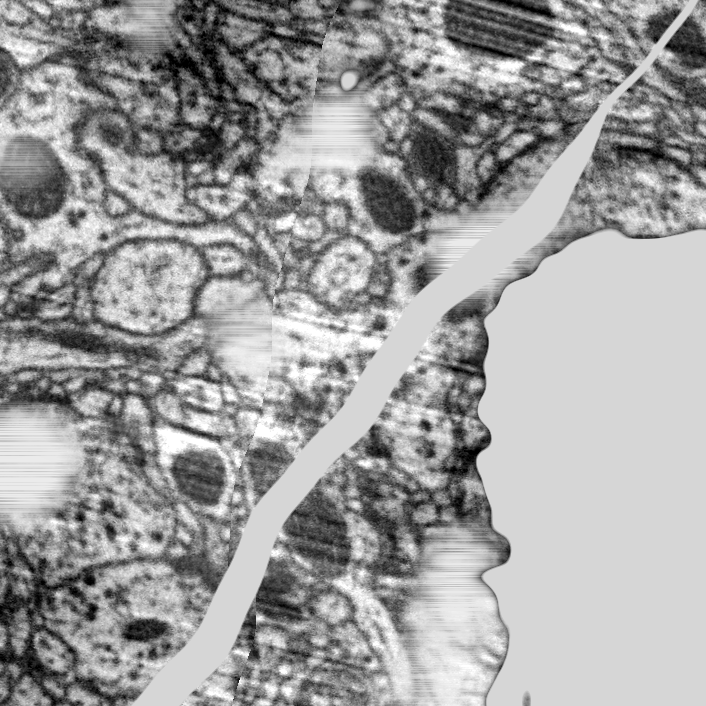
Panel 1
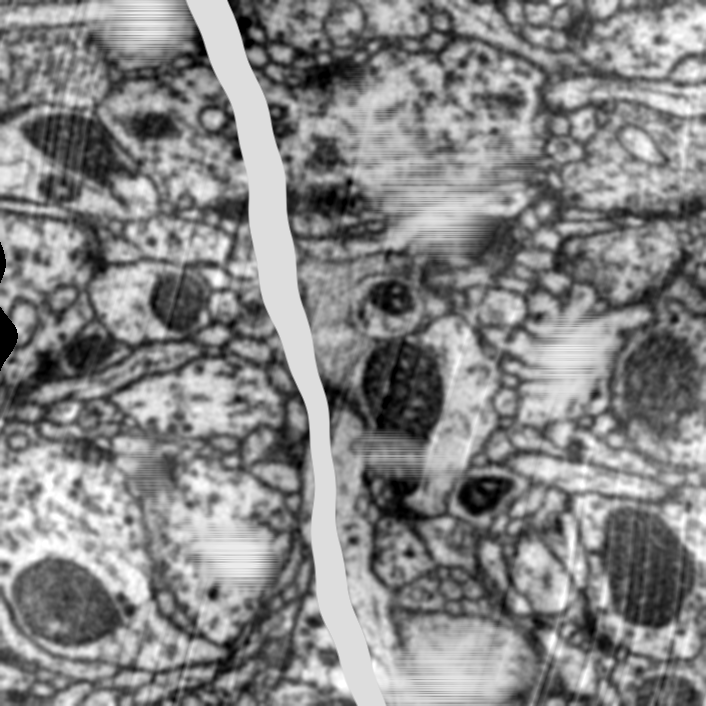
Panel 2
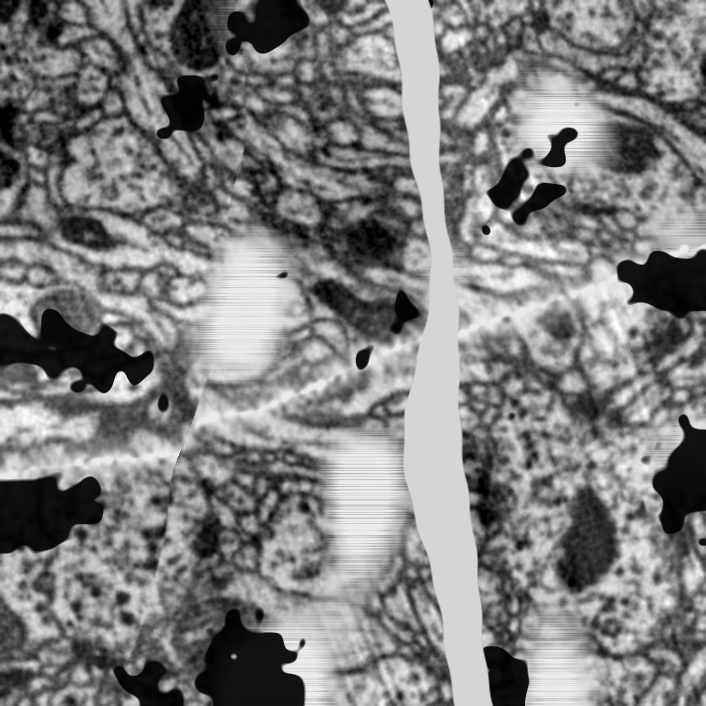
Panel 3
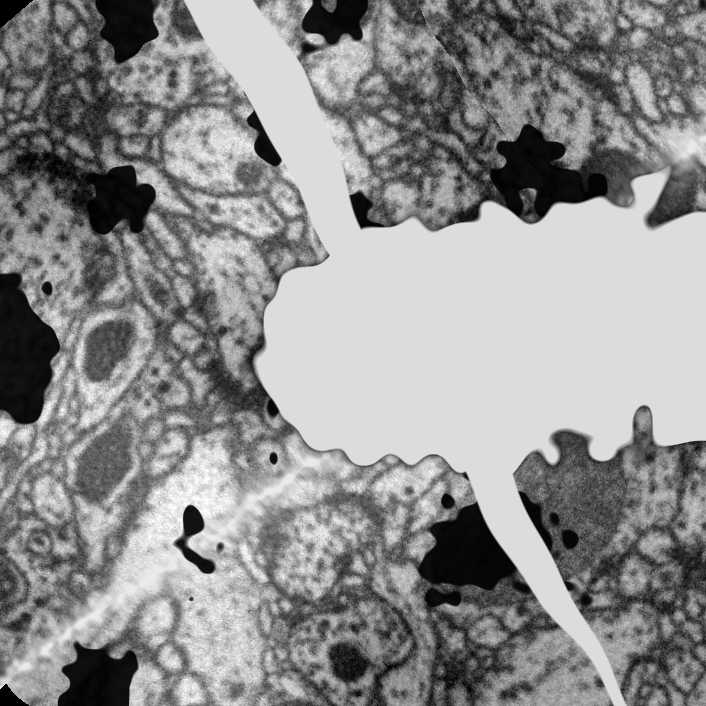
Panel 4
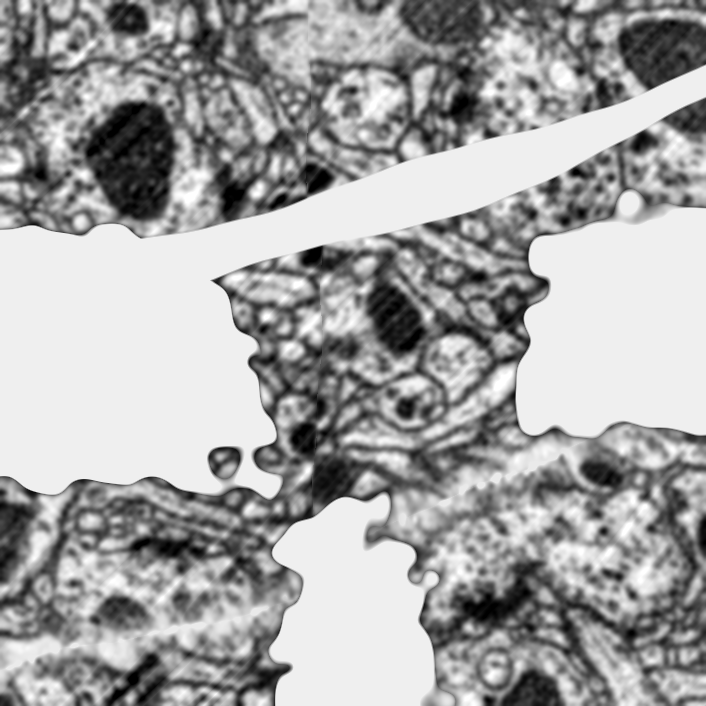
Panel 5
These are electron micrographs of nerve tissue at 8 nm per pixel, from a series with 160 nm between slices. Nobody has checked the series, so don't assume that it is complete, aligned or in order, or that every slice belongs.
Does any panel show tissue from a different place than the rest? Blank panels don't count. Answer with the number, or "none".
none

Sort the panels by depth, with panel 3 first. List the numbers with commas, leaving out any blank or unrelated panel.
3, 5, 2, 4, 1

